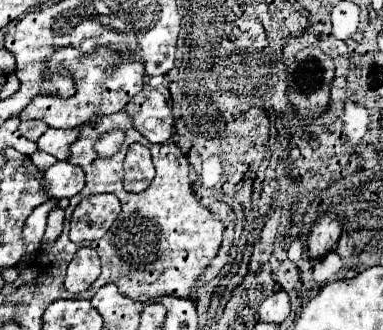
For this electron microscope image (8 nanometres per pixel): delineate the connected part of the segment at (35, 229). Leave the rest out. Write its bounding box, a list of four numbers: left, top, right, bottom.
[23,198,59,260]

